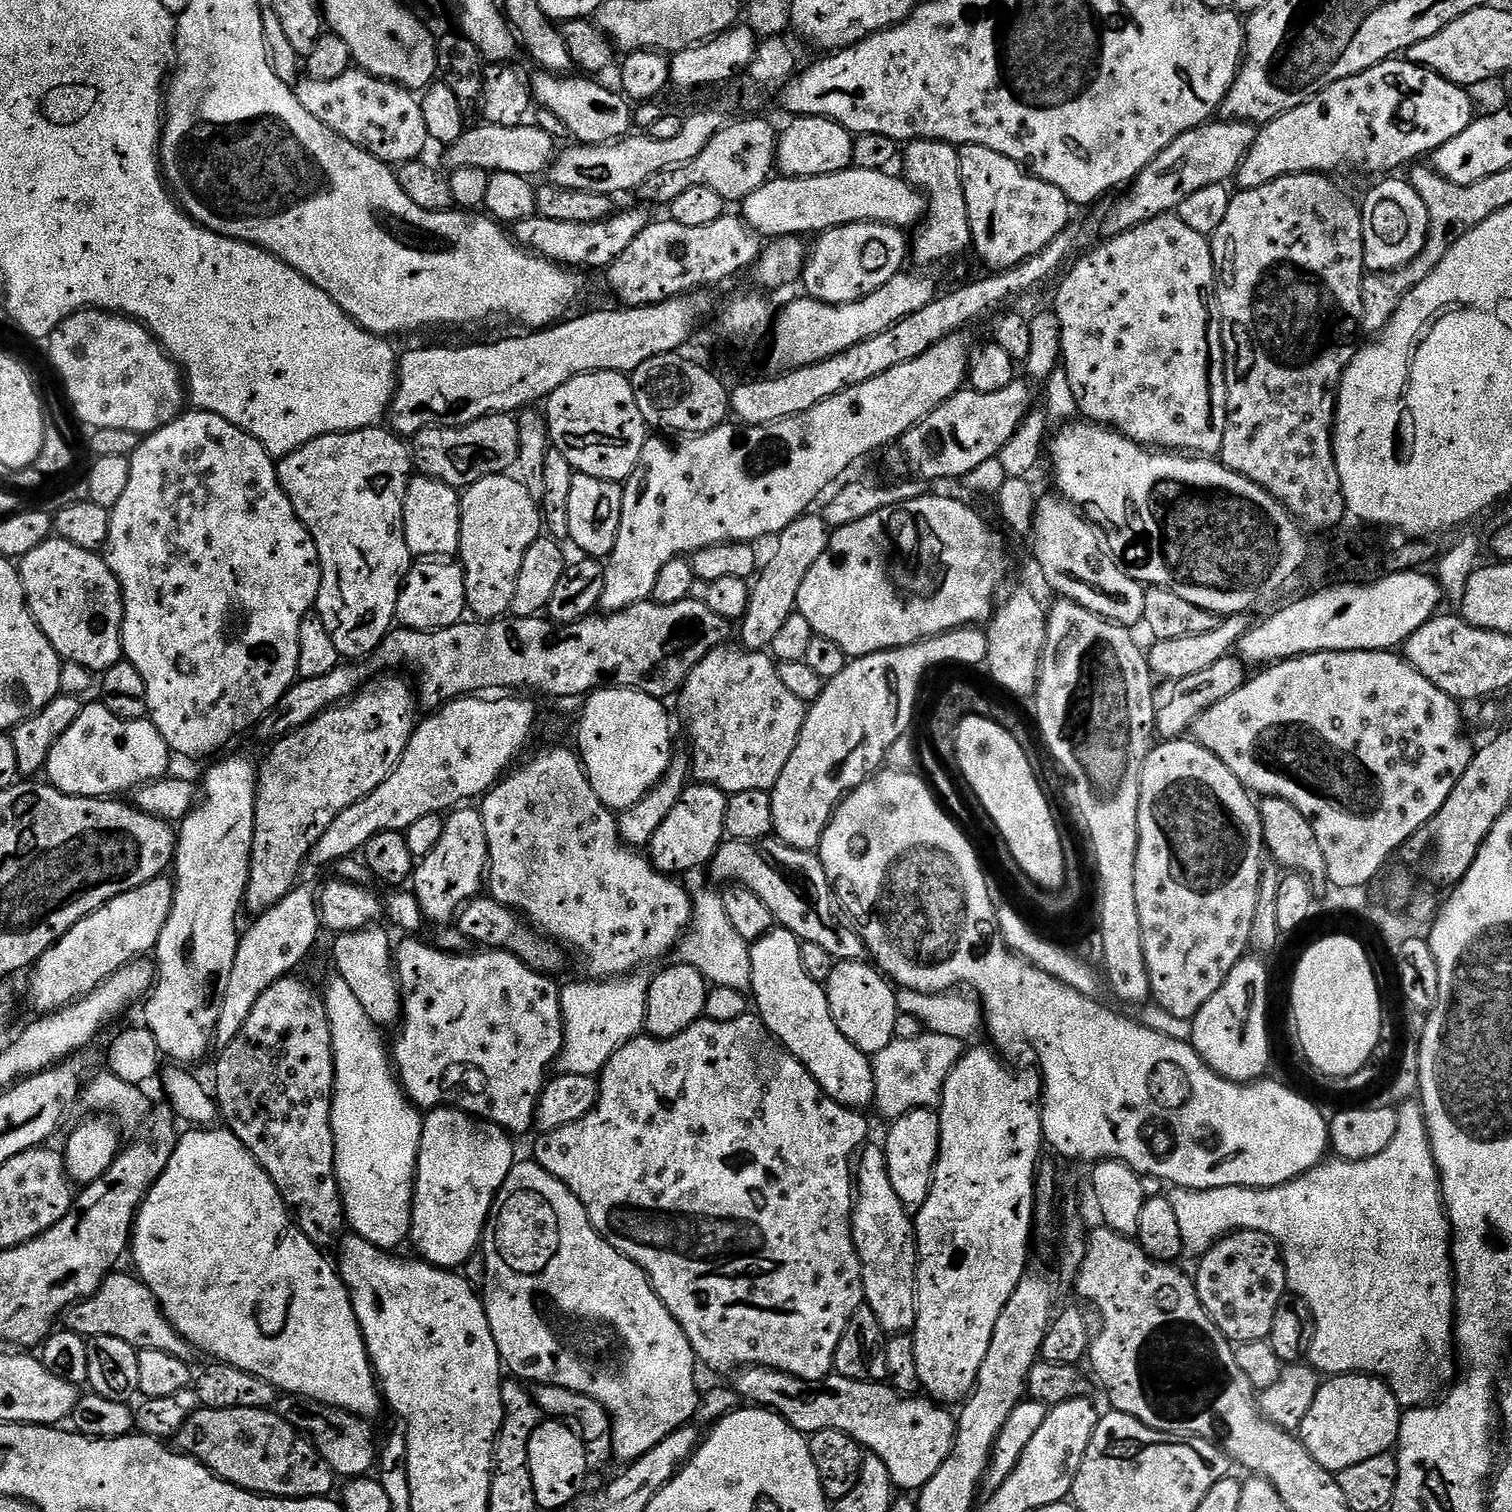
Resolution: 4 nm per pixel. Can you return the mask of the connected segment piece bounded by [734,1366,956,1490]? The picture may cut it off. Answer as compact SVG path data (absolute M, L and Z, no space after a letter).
M745 1366L735 1376L734 1389L744 1402L778 1413L799 1432L811 1434L833 1428L850 1434L861 1448L886 1462L886 1470L890 1470L897 1489L924 1488L938 1474L938 1466L950 1458L956 1437L956 1416L931 1399L902 1398L887 1383L862 1382L835 1374L821 1380L803 1380L773 1368Z

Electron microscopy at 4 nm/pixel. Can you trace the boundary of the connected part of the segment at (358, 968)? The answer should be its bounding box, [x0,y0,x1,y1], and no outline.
[332,926,402,1026]

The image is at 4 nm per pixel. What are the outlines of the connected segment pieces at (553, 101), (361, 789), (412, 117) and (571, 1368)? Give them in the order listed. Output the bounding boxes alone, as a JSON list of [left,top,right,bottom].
[[530,70,633,144],[243,674,418,914],[294,70,429,166],[482,1162,701,1462]]

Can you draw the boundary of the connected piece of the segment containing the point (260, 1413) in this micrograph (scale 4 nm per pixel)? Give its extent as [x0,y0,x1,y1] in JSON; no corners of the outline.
[174,1406,338,1500]

